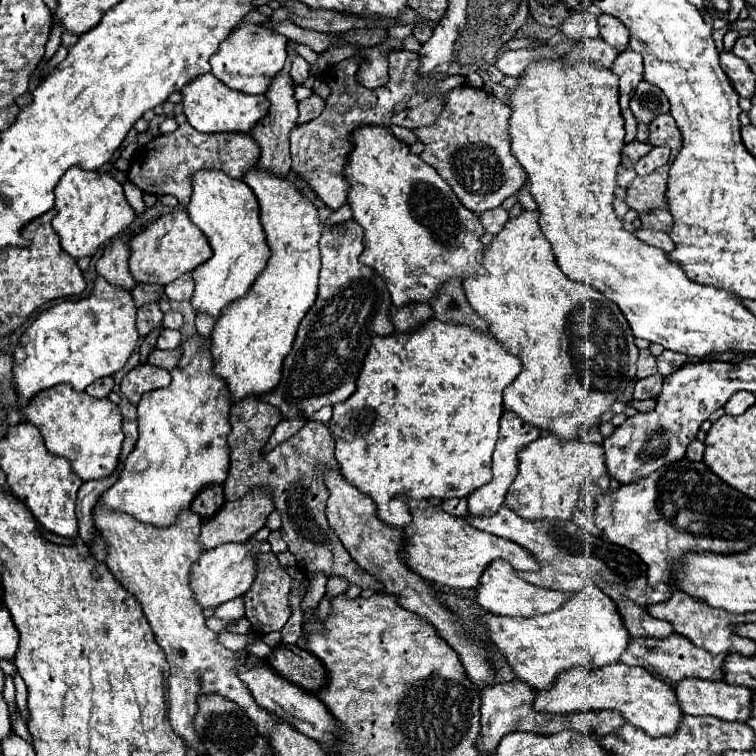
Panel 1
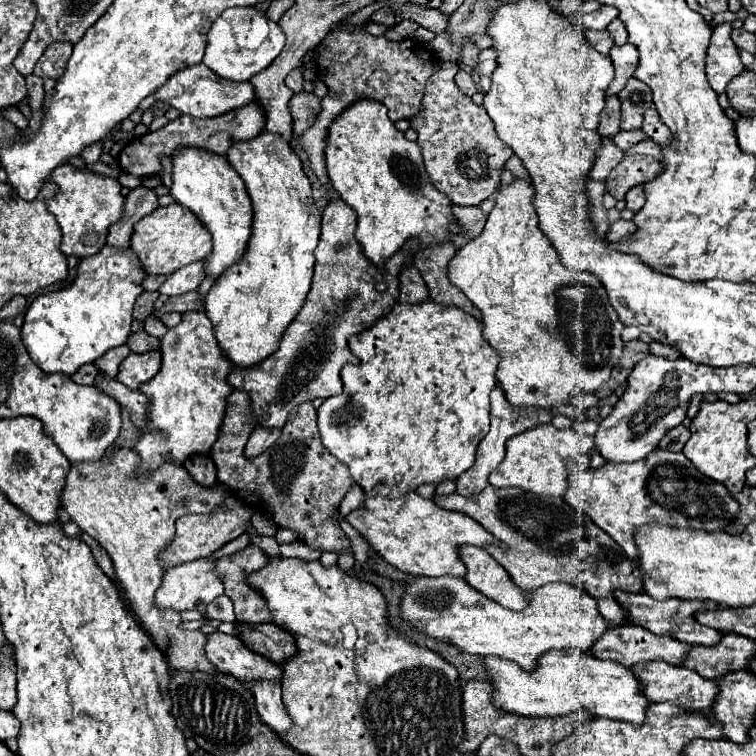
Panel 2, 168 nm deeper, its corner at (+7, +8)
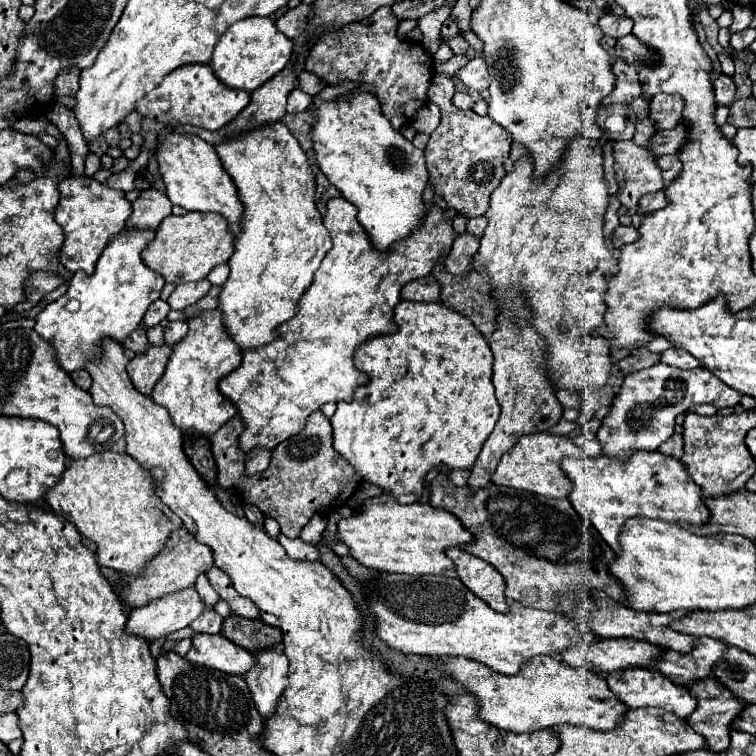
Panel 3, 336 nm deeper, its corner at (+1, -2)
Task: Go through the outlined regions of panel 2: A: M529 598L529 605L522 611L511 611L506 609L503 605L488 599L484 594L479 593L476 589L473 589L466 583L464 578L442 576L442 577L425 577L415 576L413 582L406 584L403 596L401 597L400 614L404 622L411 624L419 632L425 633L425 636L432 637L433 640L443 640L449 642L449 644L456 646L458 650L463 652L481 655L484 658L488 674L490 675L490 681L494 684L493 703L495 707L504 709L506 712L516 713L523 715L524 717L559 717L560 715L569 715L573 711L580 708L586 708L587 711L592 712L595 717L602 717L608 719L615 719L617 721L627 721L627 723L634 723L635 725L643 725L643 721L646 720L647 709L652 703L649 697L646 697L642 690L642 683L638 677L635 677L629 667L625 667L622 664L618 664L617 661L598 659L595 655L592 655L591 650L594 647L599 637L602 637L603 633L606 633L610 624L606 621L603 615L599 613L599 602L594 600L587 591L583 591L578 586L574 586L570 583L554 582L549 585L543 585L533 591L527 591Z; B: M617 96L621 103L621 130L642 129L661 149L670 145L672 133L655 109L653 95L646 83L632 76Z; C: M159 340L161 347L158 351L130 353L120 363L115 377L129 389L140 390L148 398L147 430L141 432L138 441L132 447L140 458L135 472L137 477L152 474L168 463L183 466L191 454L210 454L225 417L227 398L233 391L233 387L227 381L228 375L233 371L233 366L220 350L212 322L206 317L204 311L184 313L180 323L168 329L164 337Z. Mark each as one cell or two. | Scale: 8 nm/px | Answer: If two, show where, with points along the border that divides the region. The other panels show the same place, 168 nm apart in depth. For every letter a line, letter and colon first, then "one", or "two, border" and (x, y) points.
A: two, border (590, 652), (576, 648), (548, 650), (532, 670), (500, 656), (487, 655), (484, 658)
B: two, border (653, 106), (643, 113), (640, 125), (642, 128)
C: two, border (159, 349), (160, 366), (151, 378), (138, 387), (139, 389)

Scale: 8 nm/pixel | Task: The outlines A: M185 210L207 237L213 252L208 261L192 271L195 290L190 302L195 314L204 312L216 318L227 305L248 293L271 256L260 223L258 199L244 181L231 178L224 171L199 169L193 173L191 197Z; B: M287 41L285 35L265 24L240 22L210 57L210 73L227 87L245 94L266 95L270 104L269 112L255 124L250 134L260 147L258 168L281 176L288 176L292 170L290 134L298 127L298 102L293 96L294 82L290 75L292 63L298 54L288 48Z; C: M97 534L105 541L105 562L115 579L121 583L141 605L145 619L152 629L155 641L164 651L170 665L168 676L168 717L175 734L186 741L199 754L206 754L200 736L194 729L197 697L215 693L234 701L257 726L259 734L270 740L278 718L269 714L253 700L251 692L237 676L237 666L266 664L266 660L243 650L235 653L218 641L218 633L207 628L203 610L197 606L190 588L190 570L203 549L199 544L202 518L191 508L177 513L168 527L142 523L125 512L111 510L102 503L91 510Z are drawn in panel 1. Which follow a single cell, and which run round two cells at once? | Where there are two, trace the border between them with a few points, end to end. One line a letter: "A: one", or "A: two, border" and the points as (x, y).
A: one
B: two, border (288, 48), (283, 66), (270, 81), (265, 93)
C: one

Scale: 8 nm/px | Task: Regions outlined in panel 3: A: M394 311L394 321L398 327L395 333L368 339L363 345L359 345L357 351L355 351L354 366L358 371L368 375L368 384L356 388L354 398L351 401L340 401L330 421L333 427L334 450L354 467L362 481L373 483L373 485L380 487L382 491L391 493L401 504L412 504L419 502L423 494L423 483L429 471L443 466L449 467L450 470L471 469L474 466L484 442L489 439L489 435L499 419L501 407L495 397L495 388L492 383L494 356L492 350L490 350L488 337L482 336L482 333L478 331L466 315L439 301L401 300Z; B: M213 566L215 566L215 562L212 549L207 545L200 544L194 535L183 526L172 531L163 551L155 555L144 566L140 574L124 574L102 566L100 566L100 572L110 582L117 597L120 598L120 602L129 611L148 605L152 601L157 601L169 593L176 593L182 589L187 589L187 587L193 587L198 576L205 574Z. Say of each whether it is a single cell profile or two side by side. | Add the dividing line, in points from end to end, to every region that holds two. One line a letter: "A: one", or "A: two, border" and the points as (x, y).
A: one
B: one

